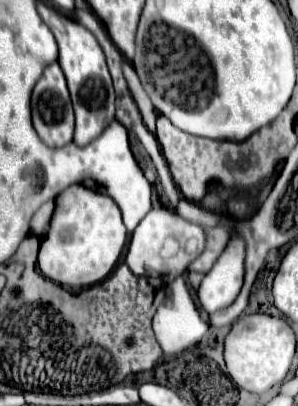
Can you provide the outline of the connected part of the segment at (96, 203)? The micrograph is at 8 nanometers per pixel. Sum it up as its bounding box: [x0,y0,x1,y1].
[37,184,127,290]

